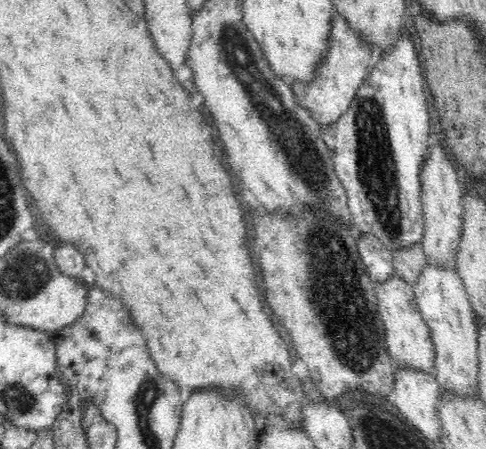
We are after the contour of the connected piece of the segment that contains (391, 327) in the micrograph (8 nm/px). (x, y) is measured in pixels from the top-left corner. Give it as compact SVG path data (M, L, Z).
M396 274L386 282L375 284L375 292L378 300L378 311L385 326L385 340L388 354L395 365L420 369L426 373L434 372L435 350L432 334L429 326L424 322L415 306L413 285L405 282L400 275Z

